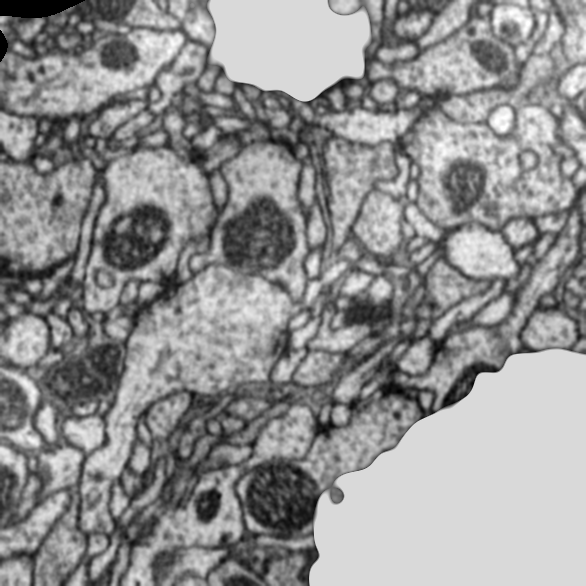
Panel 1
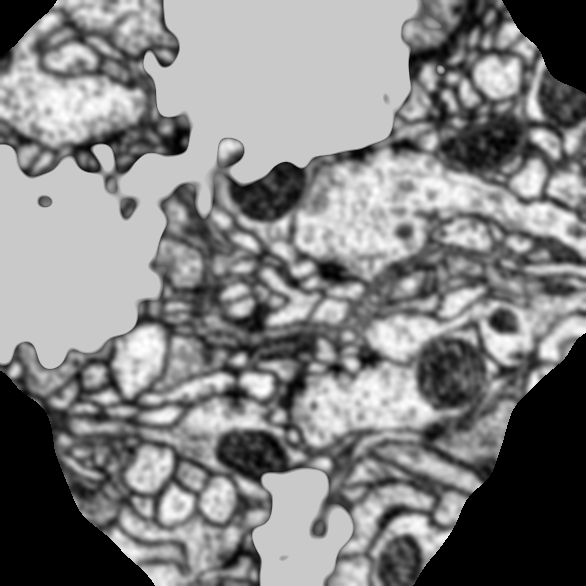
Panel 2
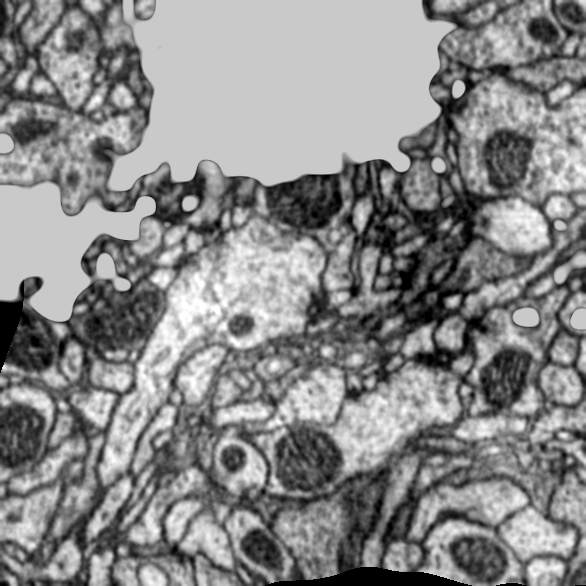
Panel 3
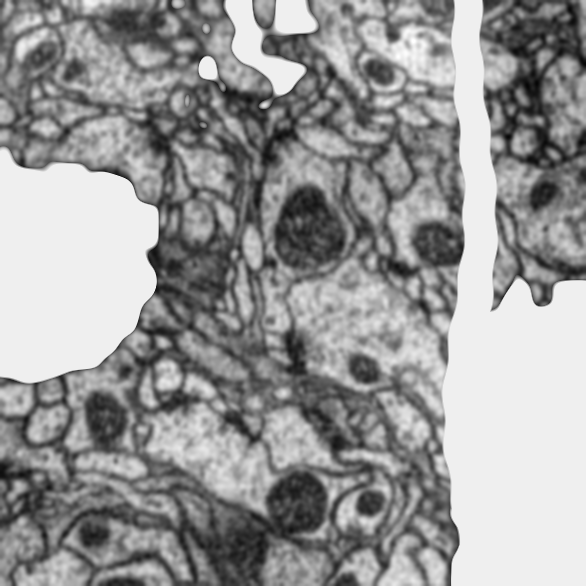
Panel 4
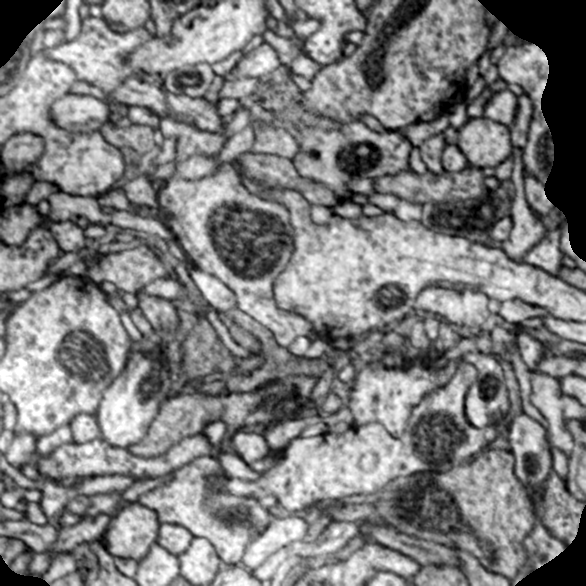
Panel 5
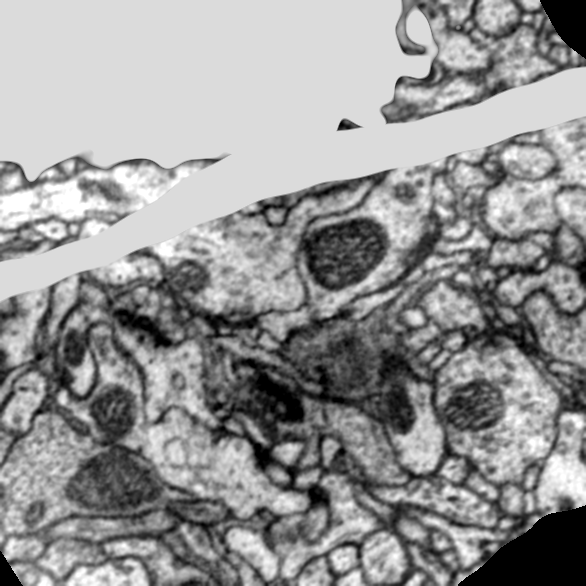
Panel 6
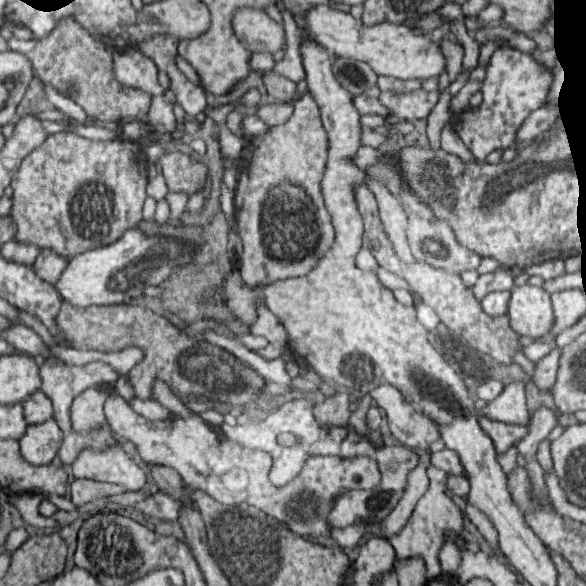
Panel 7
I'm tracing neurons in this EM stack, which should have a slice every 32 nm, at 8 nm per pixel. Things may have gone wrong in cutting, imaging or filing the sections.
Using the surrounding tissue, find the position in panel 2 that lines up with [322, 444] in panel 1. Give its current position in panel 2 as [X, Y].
[385, 368]

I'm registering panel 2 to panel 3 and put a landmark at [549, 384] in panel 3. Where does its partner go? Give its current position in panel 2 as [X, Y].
[226, 491]

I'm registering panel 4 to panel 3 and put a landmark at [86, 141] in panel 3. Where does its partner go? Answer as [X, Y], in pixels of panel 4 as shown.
[557, 186]

